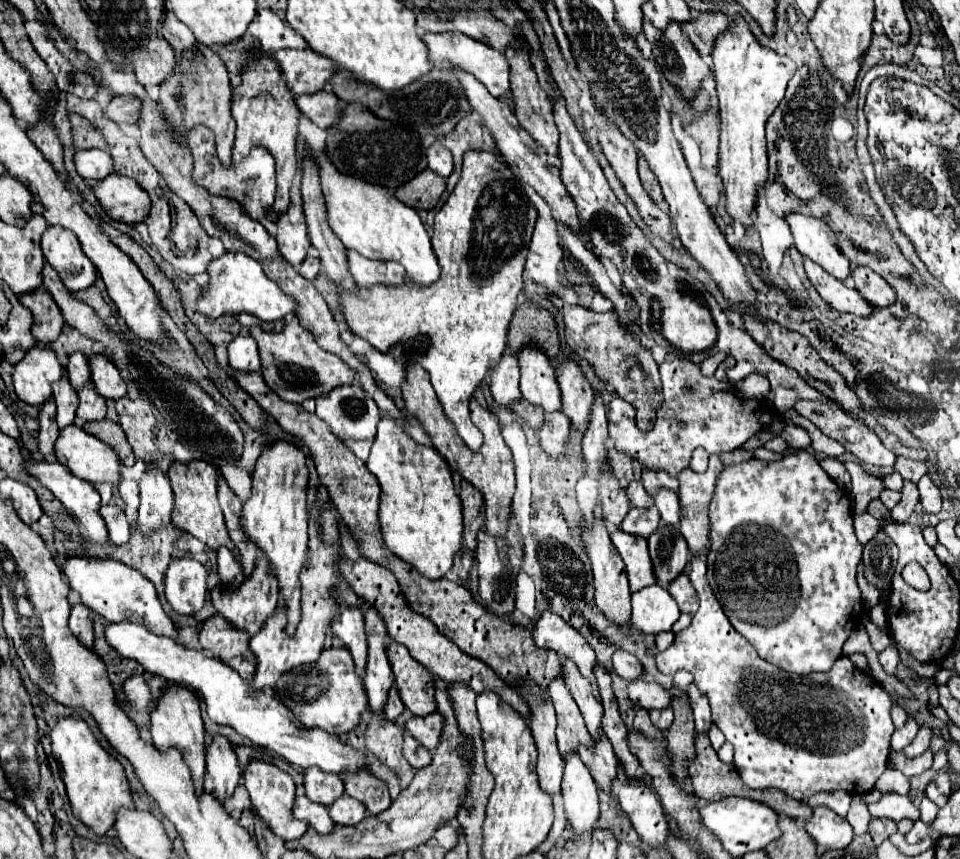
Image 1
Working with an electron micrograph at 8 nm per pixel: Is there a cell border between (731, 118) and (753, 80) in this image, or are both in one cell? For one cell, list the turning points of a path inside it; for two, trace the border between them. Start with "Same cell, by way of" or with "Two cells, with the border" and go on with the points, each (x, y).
Same cell, by way of (744, 100)

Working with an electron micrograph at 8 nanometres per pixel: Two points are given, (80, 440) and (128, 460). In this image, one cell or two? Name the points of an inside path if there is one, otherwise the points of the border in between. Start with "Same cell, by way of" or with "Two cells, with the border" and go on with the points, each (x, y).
Two cells, with the border (82, 424), (84, 431), (91, 433), (100, 441), (106, 443), (106, 445), (109, 445), (118, 454), (121, 463)

